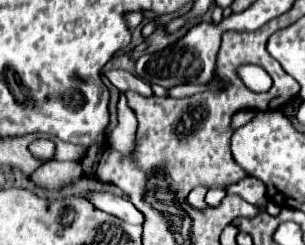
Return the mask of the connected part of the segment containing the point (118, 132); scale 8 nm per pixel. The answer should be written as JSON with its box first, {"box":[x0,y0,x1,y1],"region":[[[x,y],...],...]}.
{"box":[108,93,138,153],"region":[[[120,93],[116,109],[118,109],[118,125],[108,133],[108,145],[122,153],[134,151],[134,135],[138,121],[134,112],[128,107],[124,93]]]}

